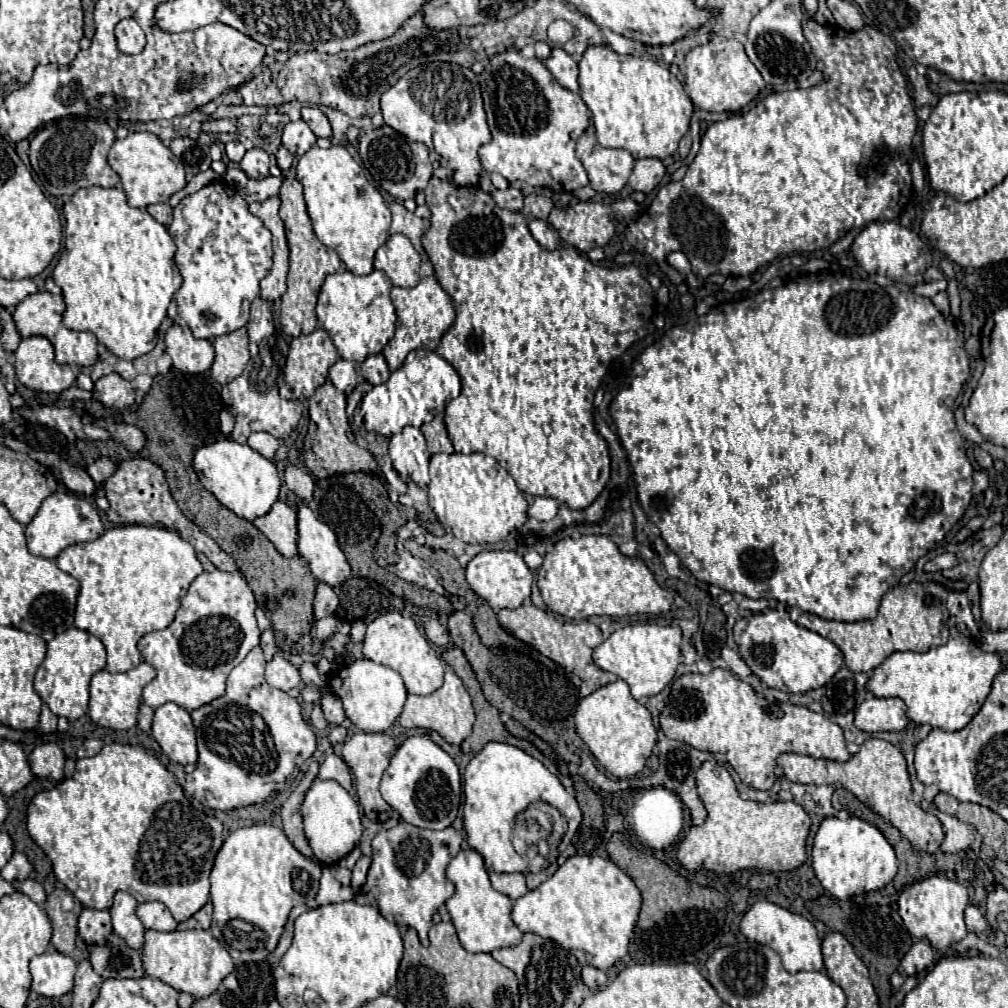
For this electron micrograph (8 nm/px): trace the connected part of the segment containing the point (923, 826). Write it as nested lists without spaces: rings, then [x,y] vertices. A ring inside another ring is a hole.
[[[868,739],[862,743],[860,751],[852,755],[846,763],[830,761],[830,759],[814,759],[798,753],[784,753],[776,759],[776,763],[784,769],[786,779],[794,783],[814,783],[814,785],[842,785],[852,791],[868,809],[878,813],[884,821],[892,823],[900,833],[912,843],[914,849],[936,853],[944,841],[942,823],[936,815],[926,813],[920,805],[912,801],[912,785],[906,769],[906,759],[892,743],[884,739]]]

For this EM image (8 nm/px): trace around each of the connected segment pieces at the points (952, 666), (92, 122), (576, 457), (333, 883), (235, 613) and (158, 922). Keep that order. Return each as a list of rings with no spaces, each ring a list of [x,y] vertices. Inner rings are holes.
[[[952,629],[948,643],[942,647],[934,647],[926,653],[892,653],[874,669],[866,689],[876,697],[900,697],[908,707],[908,719],[918,725],[928,723],[944,731],[960,731],[984,705],[1000,669],[1002,661],[996,653],[982,651],[970,637]]]
[[[64,117],[48,123],[34,135],[30,141],[30,165],[40,179],[40,185],[56,197],[70,197],[82,187],[116,187],[120,177],[106,161],[114,139],[116,135],[106,121],[90,117]]]
[[[432,177],[426,187],[426,205],[432,211],[432,219],[430,219],[432,225],[426,231],[426,235],[422,237],[422,247],[434,265],[436,279],[440,281],[444,291],[452,297],[454,307],[456,307],[456,321],[444,333],[444,337],[438,345],[438,353],[448,363],[452,363],[452,359],[454,359],[452,365],[462,379],[462,393],[454,401],[448,403],[446,417],[444,417],[454,451],[456,453],[478,451],[478,453],[494,457],[512,475],[512,479],[516,481],[516,485],[522,493],[528,493],[534,497],[552,497],[552,499],[558,499],[560,503],[568,505],[570,509],[590,507],[610,479],[608,443],[598,435],[598,431],[594,427],[594,417],[592,417],[594,395],[600,387],[604,373],[608,371],[610,361],[614,357],[622,355],[634,341],[646,337],[648,323],[654,315],[656,291],[650,287],[650,283],[644,279],[640,267],[636,267],[636,265],[626,265],[620,269],[606,269],[606,267],[594,265],[586,255],[578,253],[572,247],[558,247],[554,251],[542,249],[530,235],[526,219],[520,213],[496,207],[490,193],[482,191],[480,187],[456,187],[456,185],[448,185],[448,181],[440,181],[438,177]],[[544,423],[550,425],[550,429],[552,429],[550,435],[544,433]]]
[[[322,867],[322,879],[320,879],[320,891],[316,895],[316,903],[318,905],[326,905],[326,903],[338,903],[338,901],[352,901],[354,899],[354,891],[352,887],[344,887],[340,885],[334,875],[328,871],[328,867]]]
[[[216,569],[198,575],[182,599],[176,619],[166,629],[144,635],[138,643],[144,661],[158,671],[144,687],[144,703],[156,709],[172,701],[186,711],[194,711],[222,697],[228,673],[260,643],[254,611],[252,589],[238,571],[224,573]]]
[[[158,901],[138,905],[136,915],[140,917],[140,921],[144,923],[146,929],[154,929],[154,931],[174,931],[178,925],[174,921],[172,913],[168,911],[168,907]]]

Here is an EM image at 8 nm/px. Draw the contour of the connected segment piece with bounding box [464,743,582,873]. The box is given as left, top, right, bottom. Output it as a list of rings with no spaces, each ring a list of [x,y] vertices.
[[[488,743],[468,763],[464,771],[464,829],[470,847],[484,857],[488,869],[498,873],[528,873],[528,863],[514,851],[510,835],[516,815],[536,799],[550,803],[568,819],[568,830],[558,846],[559,852],[564,851],[580,827],[582,811],[576,797],[564,789],[556,775],[552,775],[538,759],[506,743]]]

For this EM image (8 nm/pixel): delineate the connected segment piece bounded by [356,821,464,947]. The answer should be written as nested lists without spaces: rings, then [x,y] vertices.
[[[400,821],[396,827],[380,831],[372,841],[372,865],[364,887],[356,895],[356,901],[378,907],[388,921],[400,921],[408,927],[414,927],[420,943],[426,947],[432,915],[448,897],[454,895],[454,885],[448,881],[446,869],[448,863],[460,853],[462,841],[462,831],[454,827],[432,831]]]

